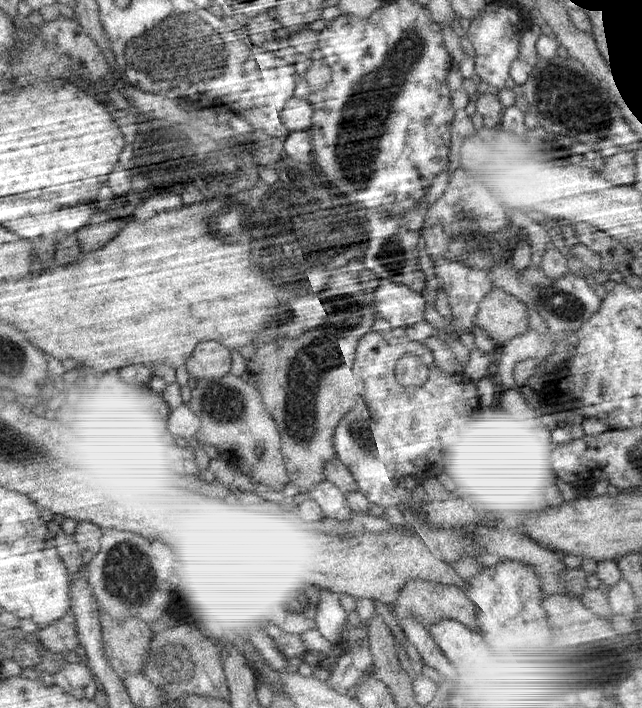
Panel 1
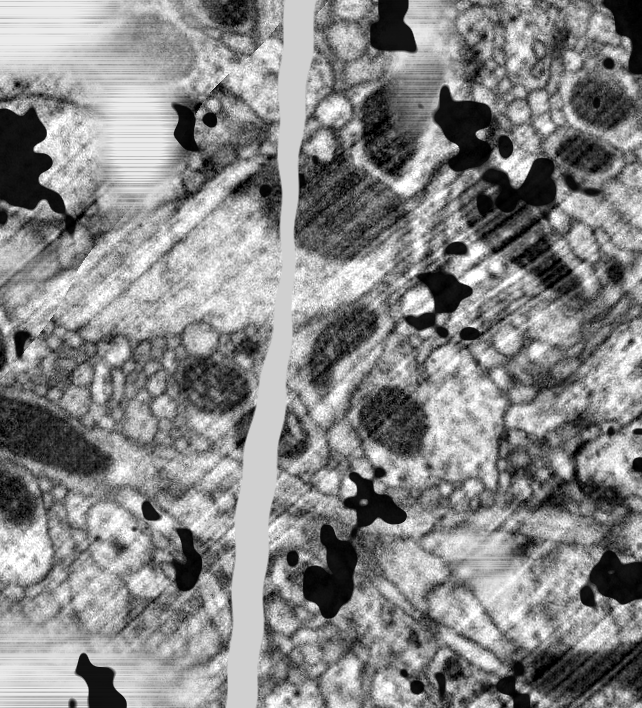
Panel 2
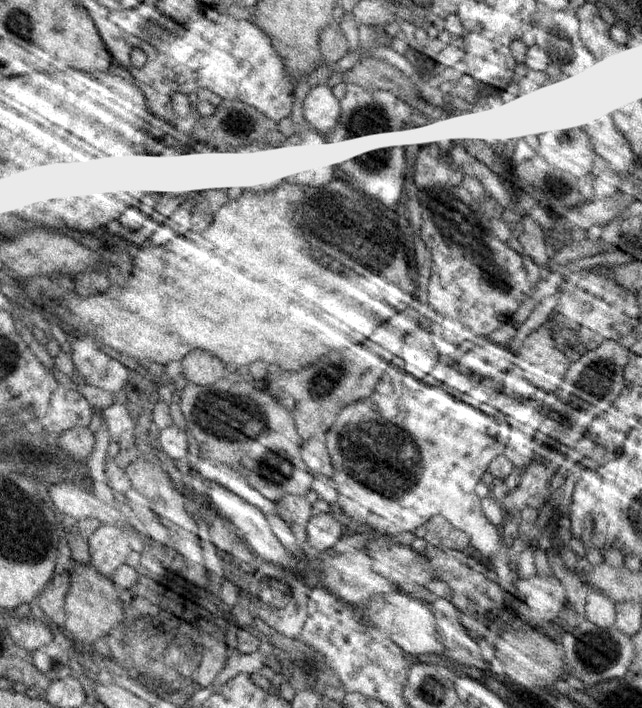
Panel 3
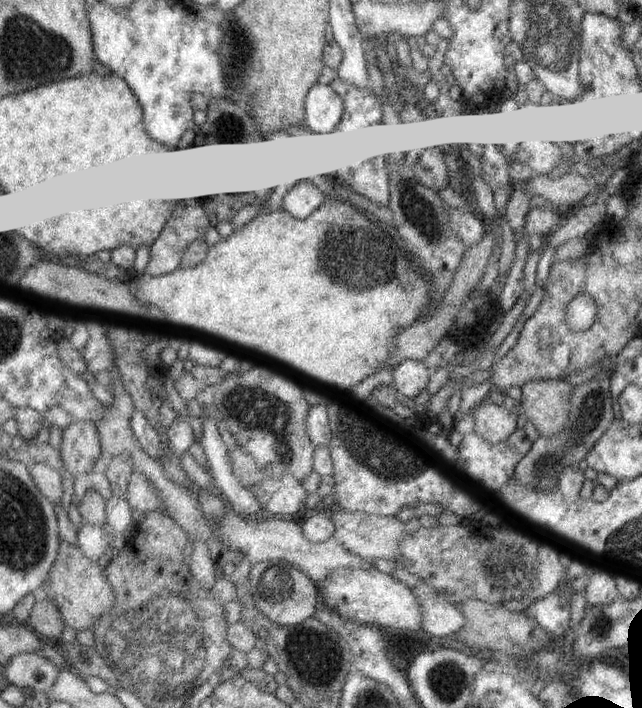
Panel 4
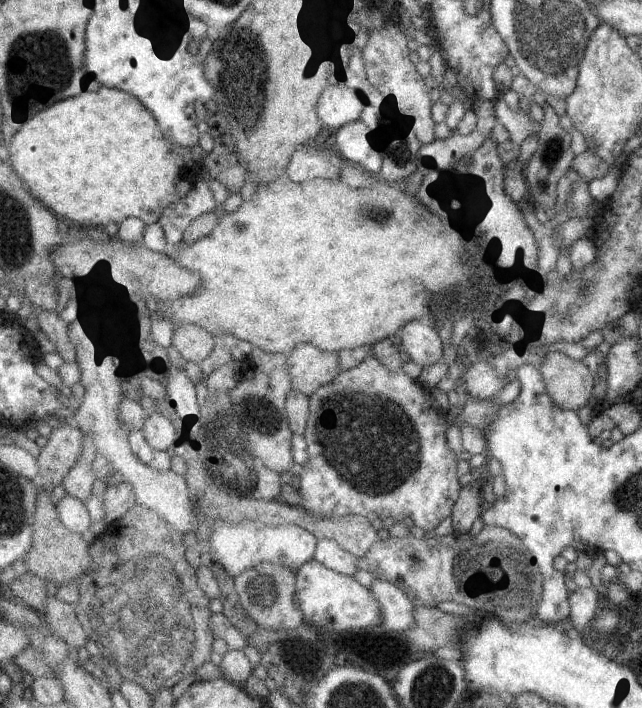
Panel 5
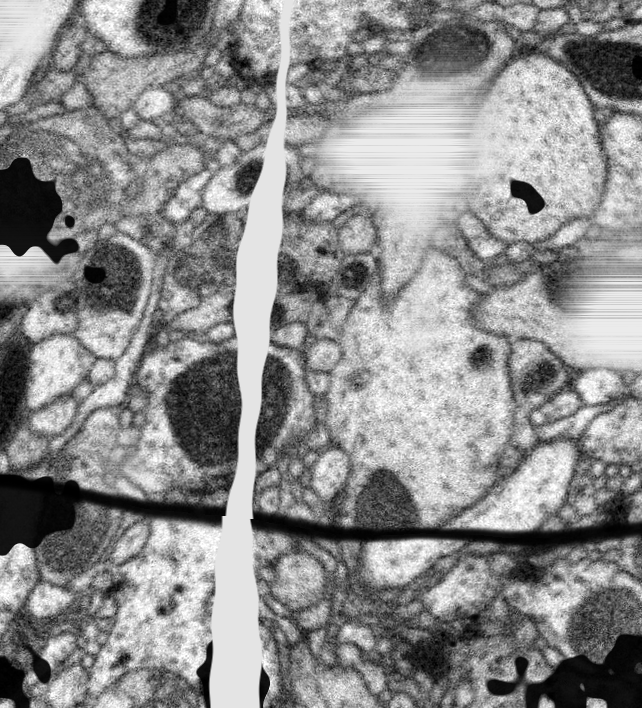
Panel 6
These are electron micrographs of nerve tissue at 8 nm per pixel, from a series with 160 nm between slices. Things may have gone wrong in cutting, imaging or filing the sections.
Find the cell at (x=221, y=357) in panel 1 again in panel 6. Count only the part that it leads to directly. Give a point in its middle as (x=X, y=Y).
(x=357, y=235)

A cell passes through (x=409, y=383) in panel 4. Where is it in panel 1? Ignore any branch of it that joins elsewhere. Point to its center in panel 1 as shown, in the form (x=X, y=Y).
(x=401, y=306)

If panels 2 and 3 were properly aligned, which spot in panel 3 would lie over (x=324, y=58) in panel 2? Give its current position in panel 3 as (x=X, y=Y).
(x=298, y=60)

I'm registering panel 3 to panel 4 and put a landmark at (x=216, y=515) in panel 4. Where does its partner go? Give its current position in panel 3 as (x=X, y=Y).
(x=210, y=522)

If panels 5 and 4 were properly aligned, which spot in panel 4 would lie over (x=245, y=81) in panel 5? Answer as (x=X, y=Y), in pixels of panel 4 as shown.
(x=237, y=71)

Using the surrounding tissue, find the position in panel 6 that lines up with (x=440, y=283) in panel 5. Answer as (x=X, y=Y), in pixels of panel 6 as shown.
(x=400, y=490)

